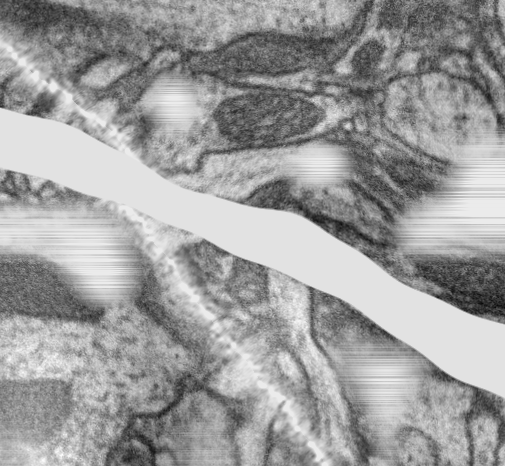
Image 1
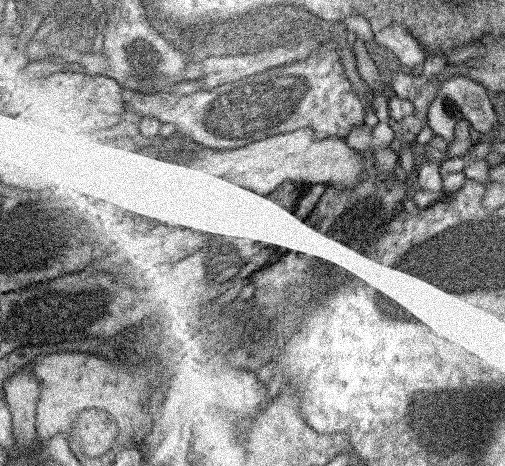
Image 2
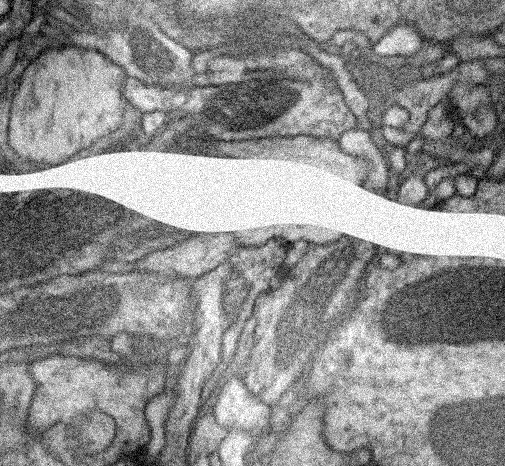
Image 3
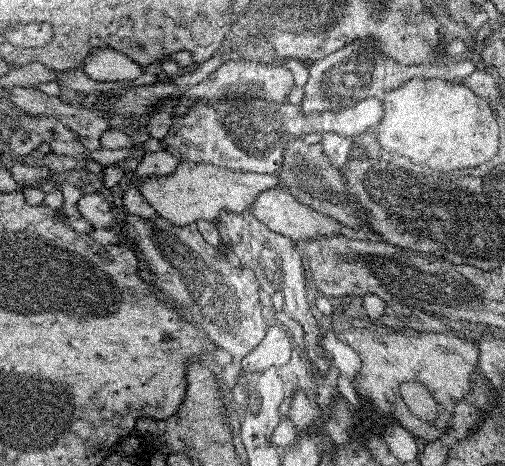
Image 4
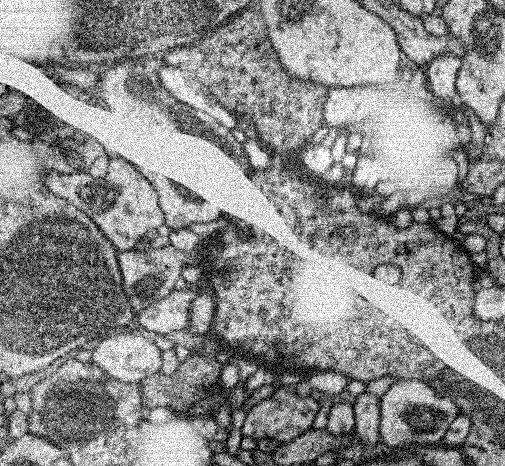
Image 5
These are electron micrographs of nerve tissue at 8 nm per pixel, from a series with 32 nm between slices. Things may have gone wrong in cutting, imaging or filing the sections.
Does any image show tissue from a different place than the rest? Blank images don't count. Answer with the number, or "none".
5

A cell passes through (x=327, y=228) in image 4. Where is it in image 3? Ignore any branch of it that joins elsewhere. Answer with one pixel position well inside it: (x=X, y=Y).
(x=202, y=253)

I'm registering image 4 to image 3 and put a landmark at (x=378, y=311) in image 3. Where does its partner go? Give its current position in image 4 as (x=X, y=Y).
(x=126, y=289)

